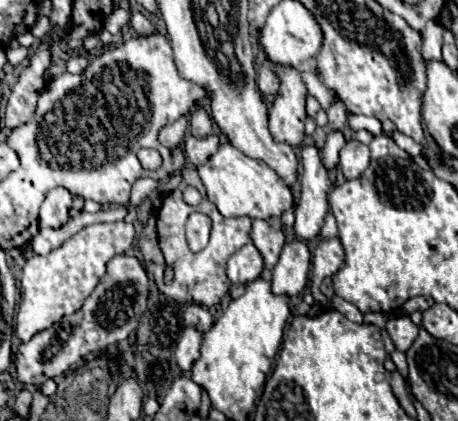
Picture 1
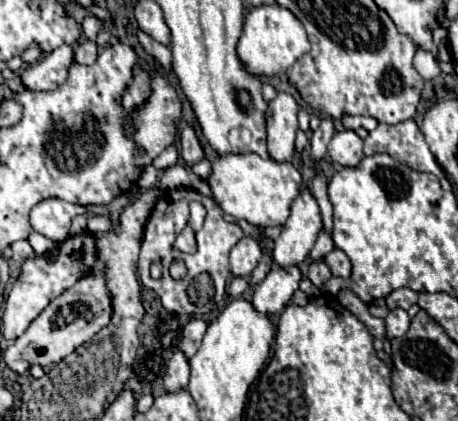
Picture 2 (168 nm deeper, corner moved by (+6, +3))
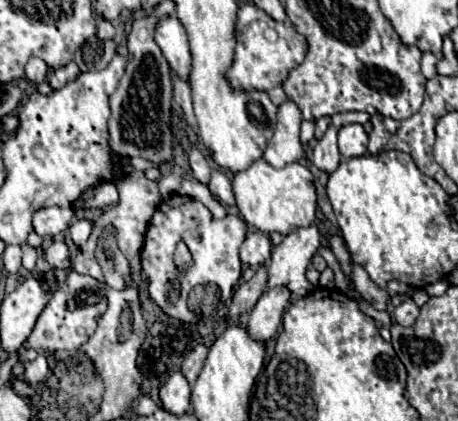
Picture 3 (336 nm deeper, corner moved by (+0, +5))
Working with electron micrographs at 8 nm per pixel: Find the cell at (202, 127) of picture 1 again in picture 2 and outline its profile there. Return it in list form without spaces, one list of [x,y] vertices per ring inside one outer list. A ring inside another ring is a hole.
[[[186,127],[180,133],[180,155],[184,157],[188,167],[192,167],[194,163],[204,159],[204,151],[202,151],[202,147],[198,143],[198,137],[196,137],[192,127]]]

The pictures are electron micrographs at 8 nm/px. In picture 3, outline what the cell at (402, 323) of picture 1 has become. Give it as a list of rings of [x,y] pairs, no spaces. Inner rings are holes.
[[[406,299],[394,309],[394,321],[398,325],[402,325],[402,327],[412,327],[418,313],[420,313],[420,309],[416,307],[416,303],[412,299]]]

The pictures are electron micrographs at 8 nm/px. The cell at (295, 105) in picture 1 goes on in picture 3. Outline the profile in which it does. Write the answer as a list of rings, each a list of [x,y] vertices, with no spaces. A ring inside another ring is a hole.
[[[286,99],[278,107],[278,123],[264,151],[264,159],[272,163],[272,167],[284,167],[288,163],[298,161],[304,155],[304,147],[300,143],[300,123],[302,113],[298,105]]]

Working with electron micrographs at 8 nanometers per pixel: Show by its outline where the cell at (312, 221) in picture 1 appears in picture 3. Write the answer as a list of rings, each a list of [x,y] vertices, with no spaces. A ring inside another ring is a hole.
[[[318,225],[296,227],[284,235],[282,243],[272,251],[272,261],[268,265],[268,287],[286,285],[298,297],[312,293],[314,287],[306,281],[306,267],[310,265],[312,255],[320,245],[322,235]]]

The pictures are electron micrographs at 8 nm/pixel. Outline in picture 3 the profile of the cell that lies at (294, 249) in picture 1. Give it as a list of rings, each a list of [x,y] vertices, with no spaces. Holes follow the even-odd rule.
[[[274,287],[274,289],[268,289],[258,299],[258,303],[250,311],[250,317],[246,323],[248,331],[252,331],[252,335],[256,335],[256,339],[268,341],[278,331],[284,309],[290,305],[290,295],[292,293],[288,291],[288,287]]]

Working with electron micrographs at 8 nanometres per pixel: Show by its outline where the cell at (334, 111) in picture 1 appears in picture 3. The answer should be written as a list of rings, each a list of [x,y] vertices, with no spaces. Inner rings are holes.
[[[330,125],[328,131],[318,139],[318,143],[312,151],[312,163],[326,173],[336,171],[336,167],[340,163],[340,151],[336,145],[336,135],[338,135],[338,129],[334,125]]]

